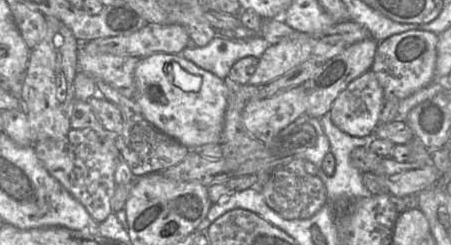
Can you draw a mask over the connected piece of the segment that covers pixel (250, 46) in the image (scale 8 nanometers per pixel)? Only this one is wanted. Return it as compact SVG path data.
M253 34L248 38L215 37L206 46L185 48L180 54L224 80L238 60L247 56L259 59L269 46L260 34Z

